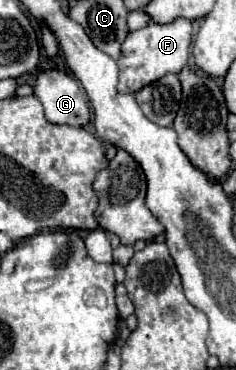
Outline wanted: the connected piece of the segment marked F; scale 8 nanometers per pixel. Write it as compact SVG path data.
M174 19L172 23L150 23L144 29L132 31L122 43L122 57L118 59L120 67L120 83L118 89L122 93L136 93L152 81L158 81L166 73L180 73L188 63L192 41L192 21L190 19Z

